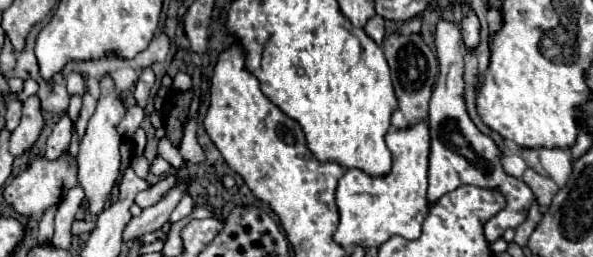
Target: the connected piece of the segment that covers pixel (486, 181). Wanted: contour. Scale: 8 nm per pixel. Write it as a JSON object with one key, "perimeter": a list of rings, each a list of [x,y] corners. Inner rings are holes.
{"perimeter":[[[441,21],[437,25],[435,33],[435,45],[437,45],[437,57],[439,57],[439,79],[433,87],[431,103],[429,103],[429,133],[431,133],[431,153],[429,153],[429,193],[427,201],[435,205],[443,193],[449,193],[461,185],[477,185],[485,189],[495,189],[505,195],[507,205],[493,215],[485,223],[485,237],[489,241],[495,241],[503,235],[509,227],[519,227],[529,213],[533,193],[531,189],[521,181],[503,171],[501,165],[501,151],[489,139],[483,135],[475,123],[469,119],[465,101],[463,101],[463,39],[461,31],[455,23]]]}

